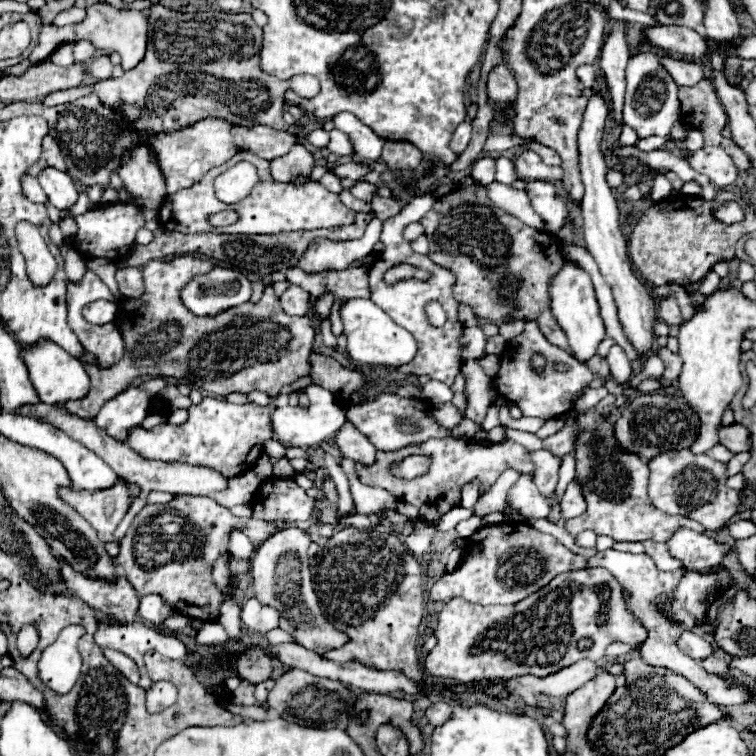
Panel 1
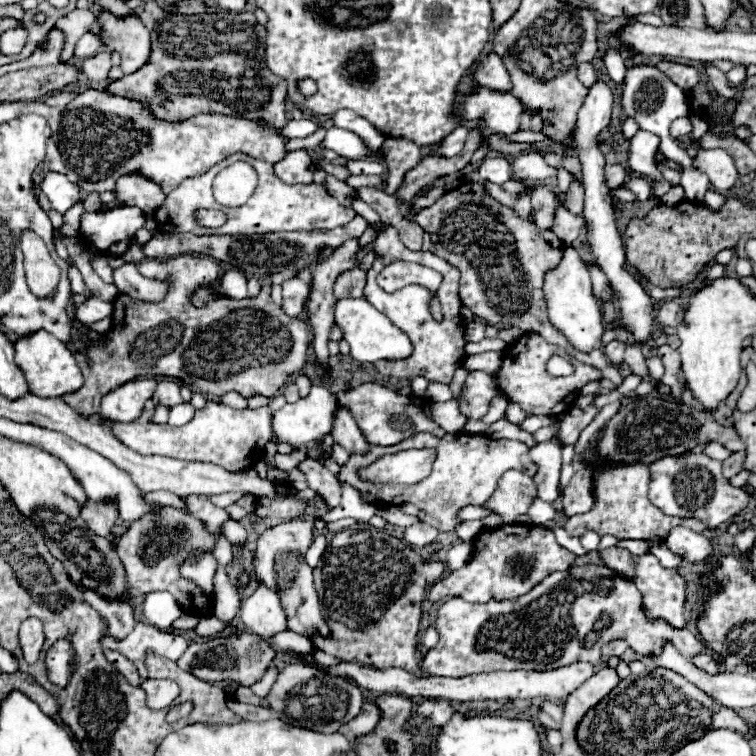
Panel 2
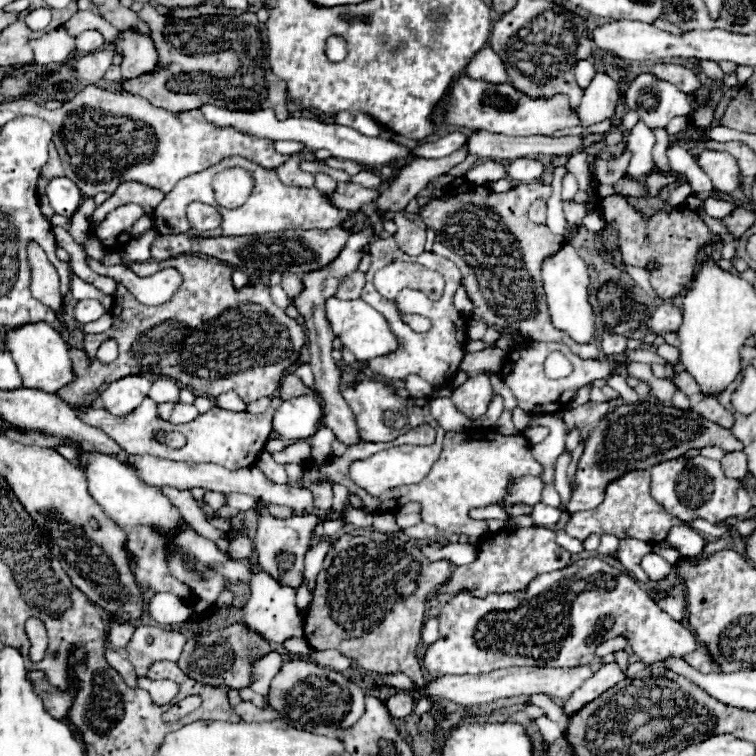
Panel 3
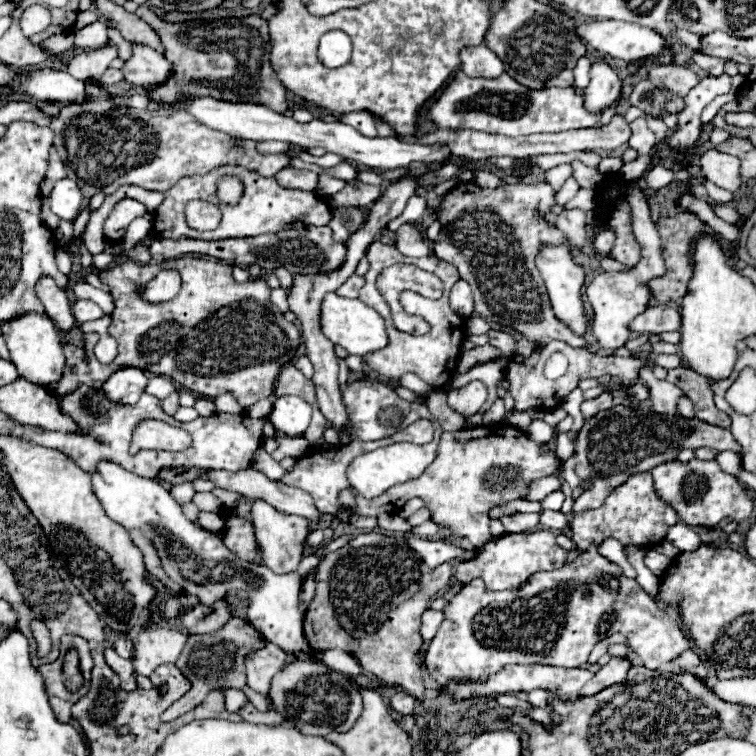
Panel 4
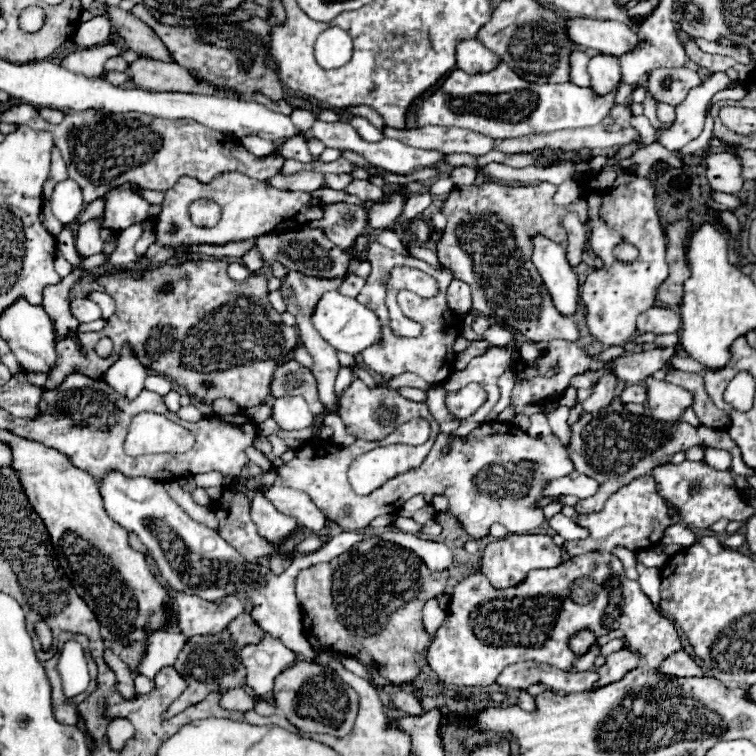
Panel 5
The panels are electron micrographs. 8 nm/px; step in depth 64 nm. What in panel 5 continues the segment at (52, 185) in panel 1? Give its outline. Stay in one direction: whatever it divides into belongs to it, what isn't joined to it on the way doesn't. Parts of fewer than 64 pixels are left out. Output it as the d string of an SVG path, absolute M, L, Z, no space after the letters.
M70 178L58 182L50 198L50 204L52 204L52 214L60 224L72 224L84 210L80 186Z

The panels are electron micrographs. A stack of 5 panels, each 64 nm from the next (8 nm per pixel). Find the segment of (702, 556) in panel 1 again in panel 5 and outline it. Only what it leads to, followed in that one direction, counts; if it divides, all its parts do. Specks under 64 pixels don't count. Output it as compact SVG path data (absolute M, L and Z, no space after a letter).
M680 522L670 524L670 526L664 530L662 538L660 538L660 544L678 544L678 546L682 546L682 548L690 548L694 542L696 542L694 532L688 530L686 526L682 526Z

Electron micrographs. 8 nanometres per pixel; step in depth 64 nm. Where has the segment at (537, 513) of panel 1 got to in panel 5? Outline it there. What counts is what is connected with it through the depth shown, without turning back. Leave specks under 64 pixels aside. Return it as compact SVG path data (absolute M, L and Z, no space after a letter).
M556 514L552 520L548 520L548 524L550 524L550 528L554 528L566 540L584 540L584 538L588 538L588 530L578 526L574 518Z

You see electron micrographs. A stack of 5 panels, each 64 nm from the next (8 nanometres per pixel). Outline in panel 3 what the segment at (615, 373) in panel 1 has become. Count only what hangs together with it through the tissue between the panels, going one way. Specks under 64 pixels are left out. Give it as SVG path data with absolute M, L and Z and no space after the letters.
M608 330L600 332L600 350L604 354L622 354L626 348L626 336L624 334L612 334Z

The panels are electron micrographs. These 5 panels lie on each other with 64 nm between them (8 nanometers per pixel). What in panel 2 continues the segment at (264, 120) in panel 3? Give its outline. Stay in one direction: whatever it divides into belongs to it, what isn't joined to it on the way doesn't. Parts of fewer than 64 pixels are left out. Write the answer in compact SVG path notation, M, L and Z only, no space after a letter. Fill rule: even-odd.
M290 120L284 128L278 128L278 132L284 136L284 138L306 138L310 134L314 134L318 130L318 124L312 122L312 120ZM336 126L326 130L326 136L320 142L320 148L334 150L340 158L346 158L346 160L380 160L380 158L384 158L382 148L378 154L372 154L360 136L356 136L350 130L336 128Z

